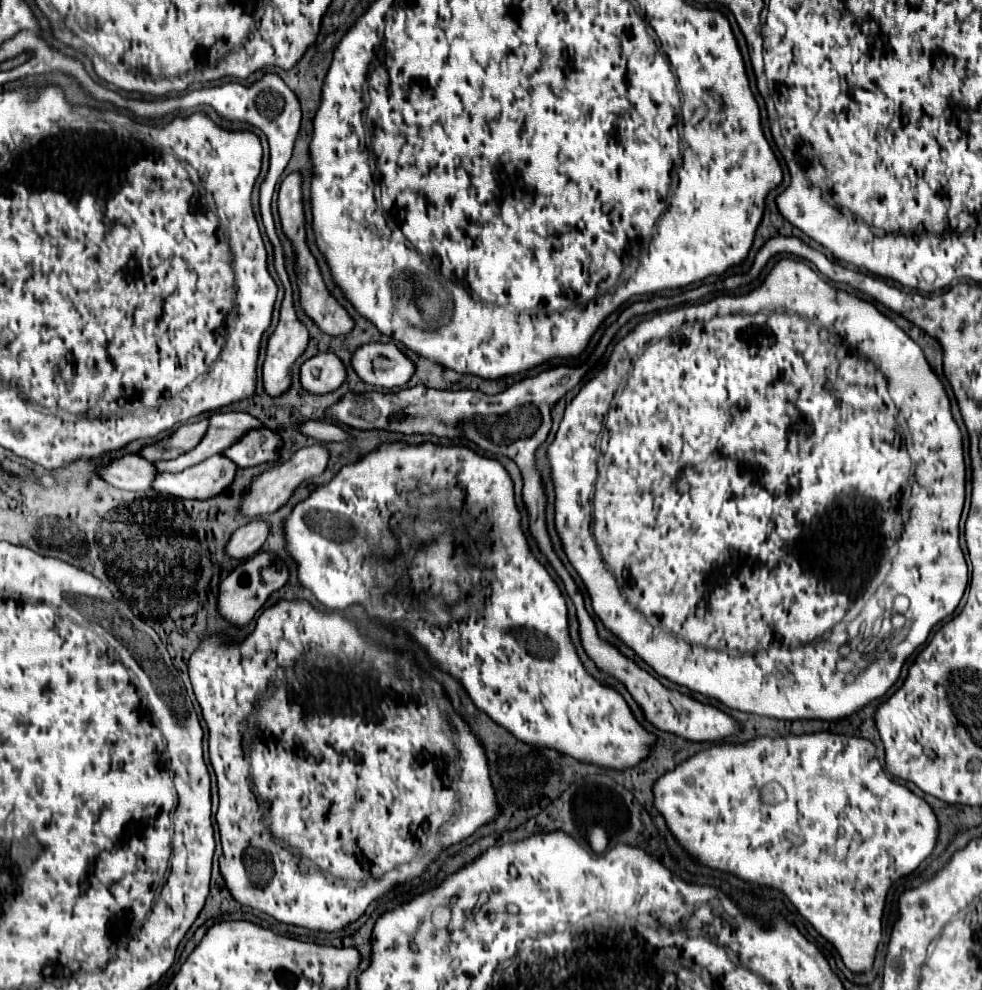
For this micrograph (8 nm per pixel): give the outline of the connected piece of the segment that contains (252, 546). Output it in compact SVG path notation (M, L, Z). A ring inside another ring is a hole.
M251 520L231 536L231 542L227 544L227 554L245 560L261 550L267 536L269 536L269 524L265 520Z

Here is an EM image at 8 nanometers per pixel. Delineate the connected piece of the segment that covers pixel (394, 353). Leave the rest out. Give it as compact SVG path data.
M393 342L361 346L353 354L353 368L363 382L381 388L401 388L415 374L415 362Z

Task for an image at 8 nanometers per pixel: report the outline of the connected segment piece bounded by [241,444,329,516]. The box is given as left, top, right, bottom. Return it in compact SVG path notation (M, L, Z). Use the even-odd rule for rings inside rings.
M313 444L313 446L301 448L299 452L293 454L291 460L263 472L259 478L255 478L255 482L251 484L251 488L243 496L241 512L247 516L263 516L263 514L277 512L281 506L285 506L289 502L289 498L301 486L303 480L311 480L313 476L321 476L323 470L327 468L327 462L329 462L329 450L325 446Z

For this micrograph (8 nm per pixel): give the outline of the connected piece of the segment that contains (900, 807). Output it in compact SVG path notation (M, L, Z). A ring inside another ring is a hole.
M815 732L815 734L787 736L787 738L761 736L761 738L753 738L747 742L715 744L715 746L701 750L695 756L683 760L681 764L677 764L675 770L669 770L663 776L659 776L653 784L653 806L665 818L665 824L667 824L669 832L673 834L673 838L677 840L677 844L697 864L709 866L709 868L715 868L721 872L729 872L749 884L767 886L767 888L773 888L773 890L779 890L781 894L785 894L785 898L797 908L797 912L807 922L811 922L811 926L817 930L817 934L833 944L833 948L841 956L843 964L853 974L865 974L873 966L877 944L881 940L881 918L883 918L883 910L885 910L885 898L887 898L891 884L897 878L901 878L909 872L915 872L919 868L919 864L933 852L937 838L939 838L939 820L937 820L933 808L921 796L913 794L909 788L893 782L885 774L883 766L879 764L877 756L875 756L875 744L865 738L843 736L843 734L833 734L833 732ZM769 782L779 782L785 788L787 798L781 804L771 806L761 800L761 788Z

